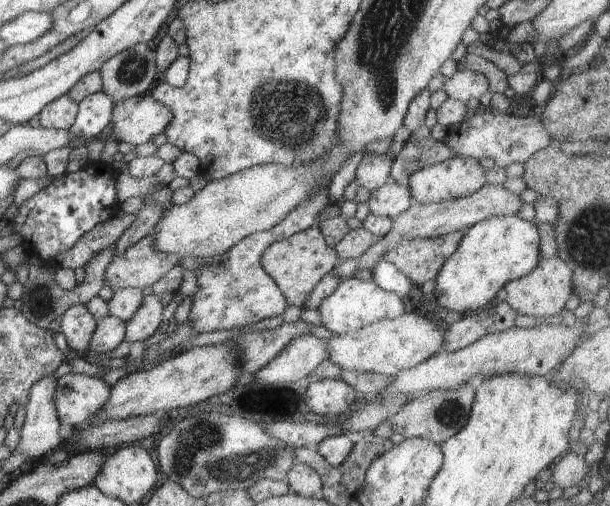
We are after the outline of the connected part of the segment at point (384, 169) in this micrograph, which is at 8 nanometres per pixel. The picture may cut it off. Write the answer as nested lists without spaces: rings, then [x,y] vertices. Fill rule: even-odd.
[[[368,154],[363,156],[356,169],[356,184],[368,190],[376,190],[390,180],[393,157],[384,154]]]

